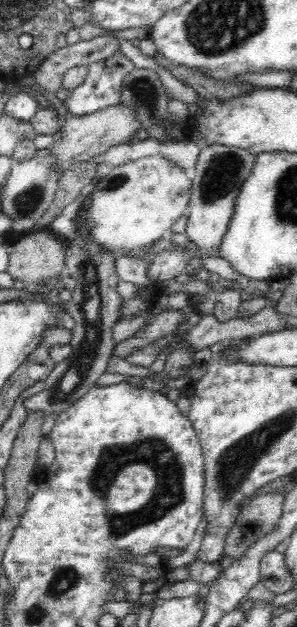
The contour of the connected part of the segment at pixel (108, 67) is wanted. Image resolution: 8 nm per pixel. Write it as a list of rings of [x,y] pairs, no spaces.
[[[121,50],[108,59],[91,63],[86,79],[77,88],[70,90],[64,101],[68,115],[80,117],[120,104],[123,79],[134,68],[132,61]]]

